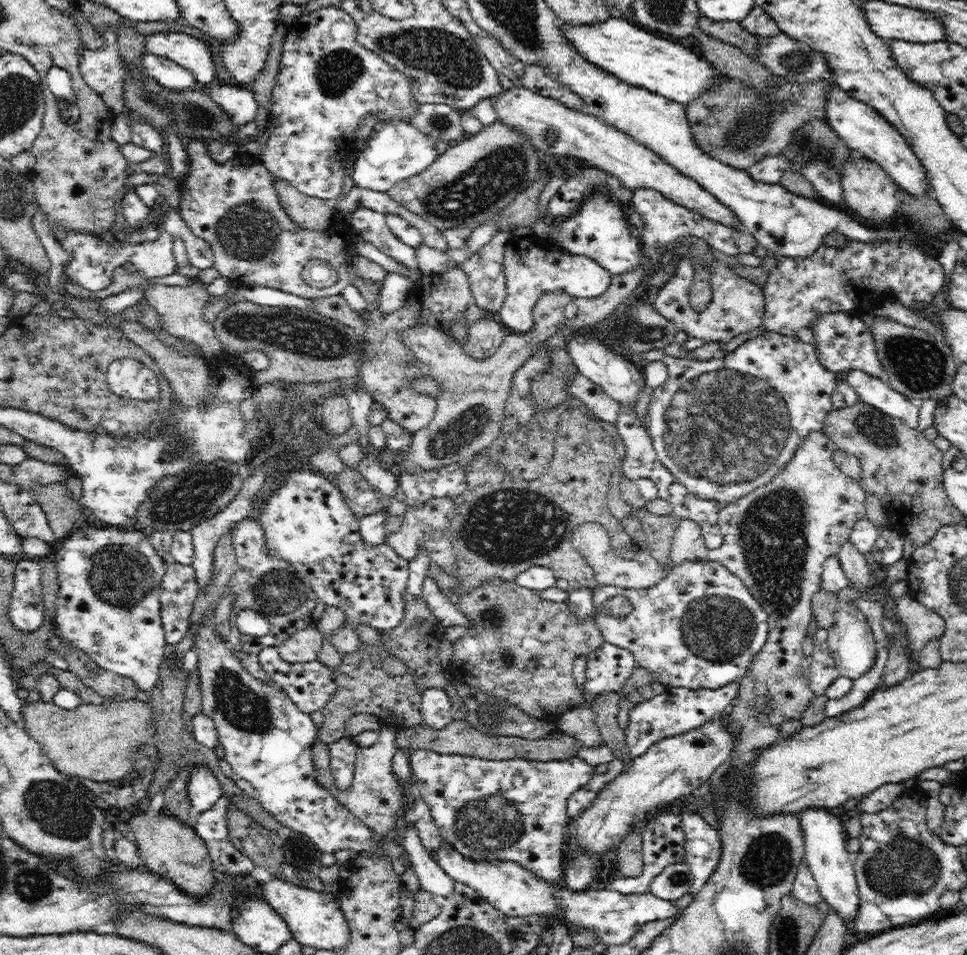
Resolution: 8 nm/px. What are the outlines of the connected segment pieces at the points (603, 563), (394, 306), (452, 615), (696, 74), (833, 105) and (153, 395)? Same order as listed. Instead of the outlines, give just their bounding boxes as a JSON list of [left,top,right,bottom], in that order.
[[572,522,668,588],[378,273,417,316],[421,576,469,628],[559,16,716,104],[825,84,931,197],[107,360,160,399]]

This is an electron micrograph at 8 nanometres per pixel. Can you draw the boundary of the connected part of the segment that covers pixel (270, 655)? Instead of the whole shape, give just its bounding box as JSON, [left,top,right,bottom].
[258,646,338,715]

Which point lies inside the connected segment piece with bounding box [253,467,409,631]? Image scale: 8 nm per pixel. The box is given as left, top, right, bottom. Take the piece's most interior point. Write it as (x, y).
(306, 520)

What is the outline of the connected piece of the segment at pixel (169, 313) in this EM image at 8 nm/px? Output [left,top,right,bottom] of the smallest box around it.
[92,266,224,358]

